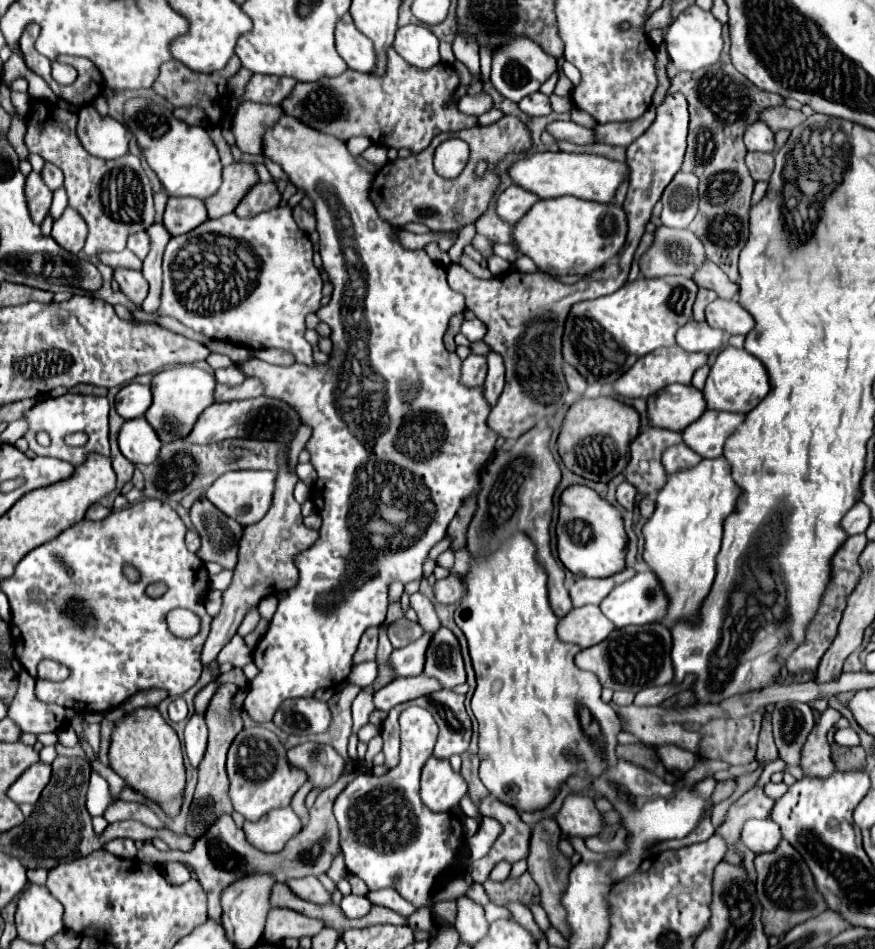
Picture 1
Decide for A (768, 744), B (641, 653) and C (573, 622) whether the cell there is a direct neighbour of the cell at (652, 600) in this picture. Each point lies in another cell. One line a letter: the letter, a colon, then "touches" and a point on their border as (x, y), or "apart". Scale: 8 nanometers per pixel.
A: apart
B: touches (637, 624)
C: touches (606, 617)

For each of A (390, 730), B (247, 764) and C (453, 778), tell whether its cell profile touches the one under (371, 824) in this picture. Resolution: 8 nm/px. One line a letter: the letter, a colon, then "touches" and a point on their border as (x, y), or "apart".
A: touches (400, 737)
B: apart
C: touches (420, 795)

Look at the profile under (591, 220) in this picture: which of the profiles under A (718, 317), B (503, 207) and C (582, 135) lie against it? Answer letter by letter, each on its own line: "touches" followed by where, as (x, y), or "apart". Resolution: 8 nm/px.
A: apart
B: touches (526, 211)
C: apart

